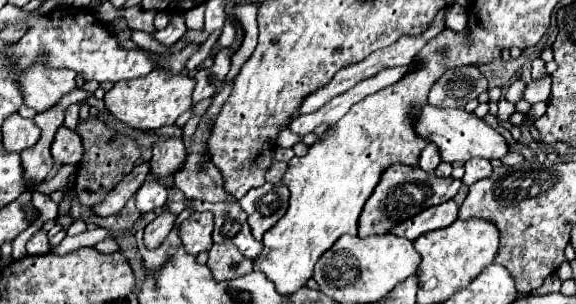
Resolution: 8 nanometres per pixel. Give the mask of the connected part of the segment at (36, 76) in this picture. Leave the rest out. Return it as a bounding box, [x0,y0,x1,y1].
[21,66,77,112]

